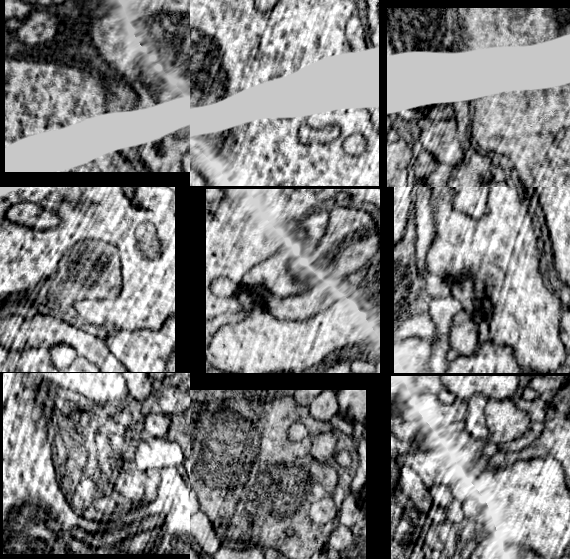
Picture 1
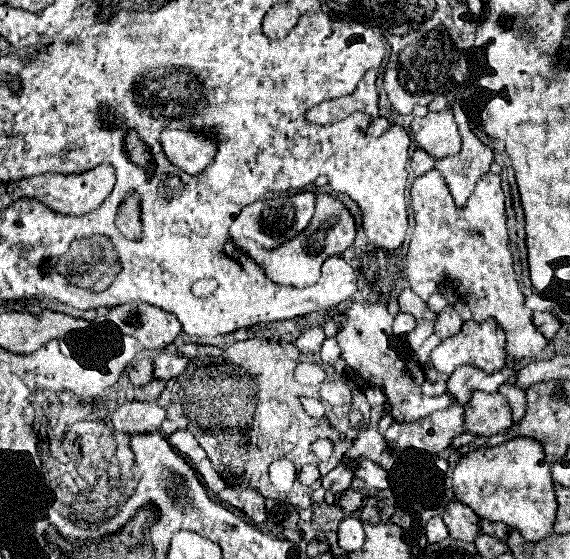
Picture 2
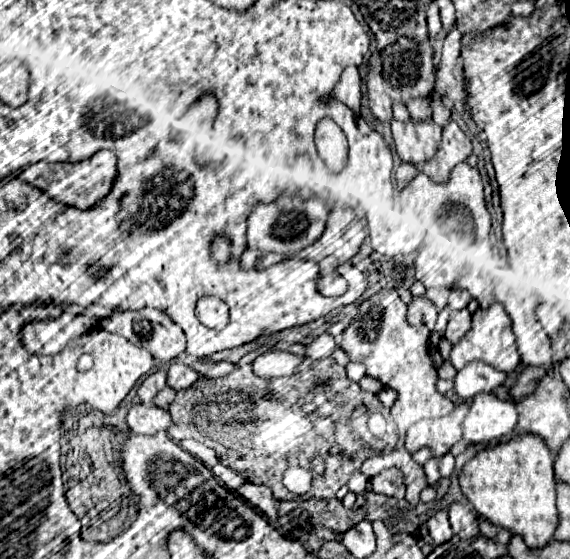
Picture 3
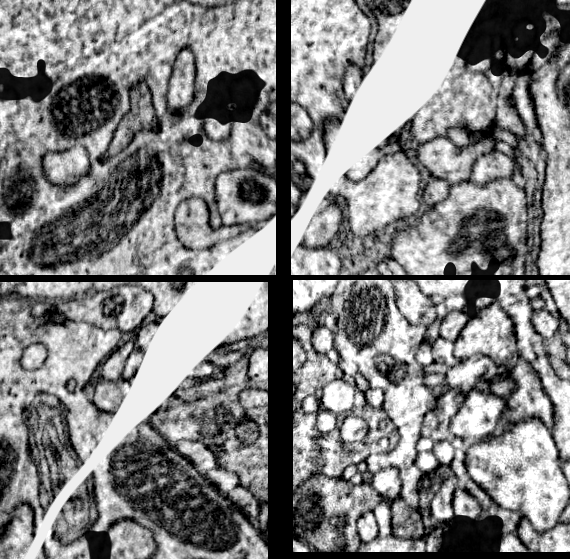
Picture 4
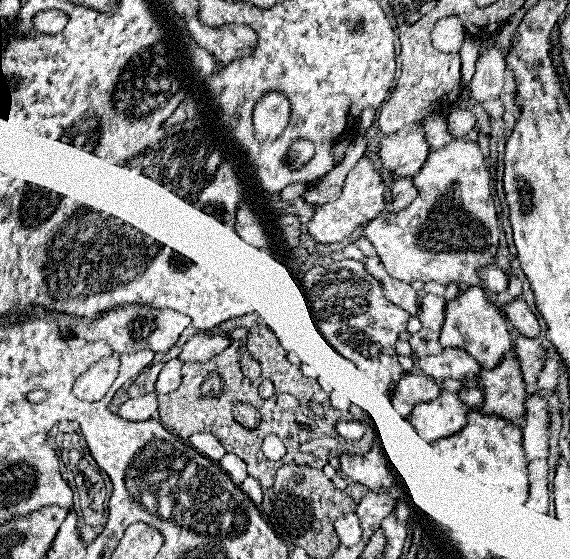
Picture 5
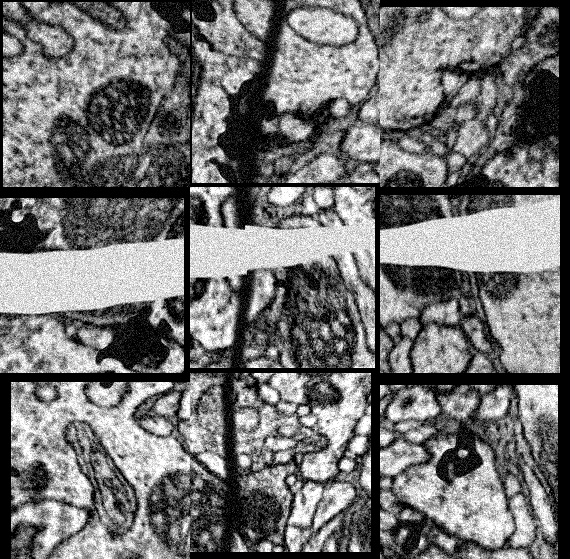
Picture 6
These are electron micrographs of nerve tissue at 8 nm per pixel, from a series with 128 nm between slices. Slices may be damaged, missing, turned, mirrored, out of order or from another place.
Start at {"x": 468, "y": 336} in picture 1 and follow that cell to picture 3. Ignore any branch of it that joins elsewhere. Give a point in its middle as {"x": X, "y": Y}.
{"x": 459, "y": 325}

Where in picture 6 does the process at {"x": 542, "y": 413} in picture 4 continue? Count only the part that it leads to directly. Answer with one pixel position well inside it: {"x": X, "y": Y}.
{"x": 461, "y": 404}

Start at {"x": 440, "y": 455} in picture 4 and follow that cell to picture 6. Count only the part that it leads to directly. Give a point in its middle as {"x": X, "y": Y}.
{"x": 359, "y": 443}

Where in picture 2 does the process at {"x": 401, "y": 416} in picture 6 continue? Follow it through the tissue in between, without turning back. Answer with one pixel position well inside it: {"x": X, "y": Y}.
{"x": 466, "y": 379}

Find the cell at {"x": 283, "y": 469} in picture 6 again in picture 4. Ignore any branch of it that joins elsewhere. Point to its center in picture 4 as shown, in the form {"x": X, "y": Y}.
{"x": 324, "y": 512}

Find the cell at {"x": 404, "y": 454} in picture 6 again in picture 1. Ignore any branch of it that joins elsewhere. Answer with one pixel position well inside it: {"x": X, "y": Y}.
{"x": 506, "y": 422}

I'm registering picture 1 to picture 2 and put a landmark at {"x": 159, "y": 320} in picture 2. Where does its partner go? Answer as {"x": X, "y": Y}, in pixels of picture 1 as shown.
{"x": 155, "y": 341}

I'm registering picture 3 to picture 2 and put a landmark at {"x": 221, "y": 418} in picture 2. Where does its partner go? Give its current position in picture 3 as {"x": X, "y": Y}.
{"x": 226, "y": 430}

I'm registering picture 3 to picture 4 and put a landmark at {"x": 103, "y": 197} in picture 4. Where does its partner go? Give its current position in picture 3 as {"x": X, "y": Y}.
{"x": 120, "y": 205}

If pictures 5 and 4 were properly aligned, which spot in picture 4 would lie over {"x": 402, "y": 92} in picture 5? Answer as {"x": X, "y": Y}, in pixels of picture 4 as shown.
{"x": 433, "y": 114}

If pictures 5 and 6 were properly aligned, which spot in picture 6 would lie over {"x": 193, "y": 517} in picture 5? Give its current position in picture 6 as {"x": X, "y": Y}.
{"x": 197, "y": 531}

